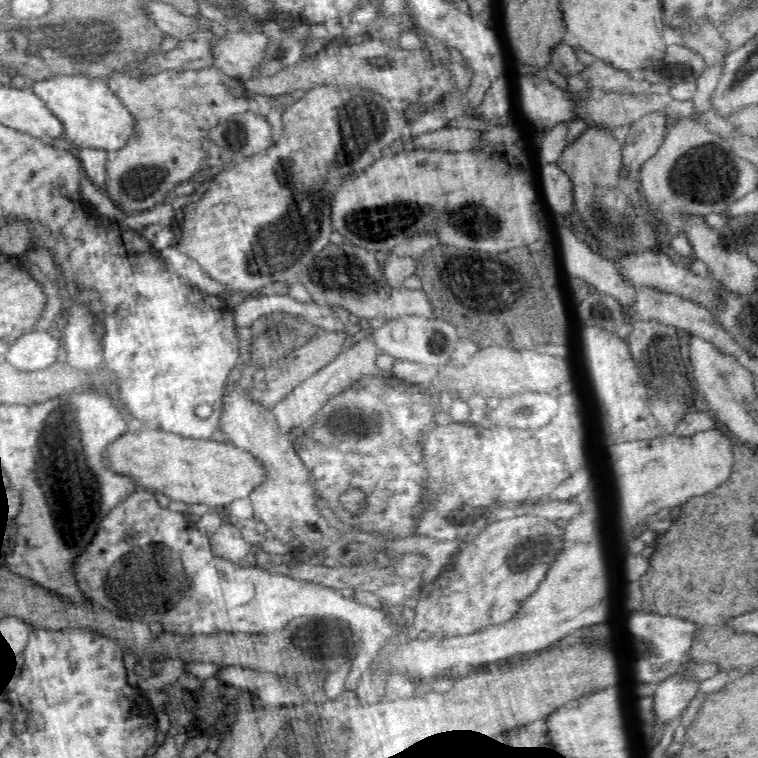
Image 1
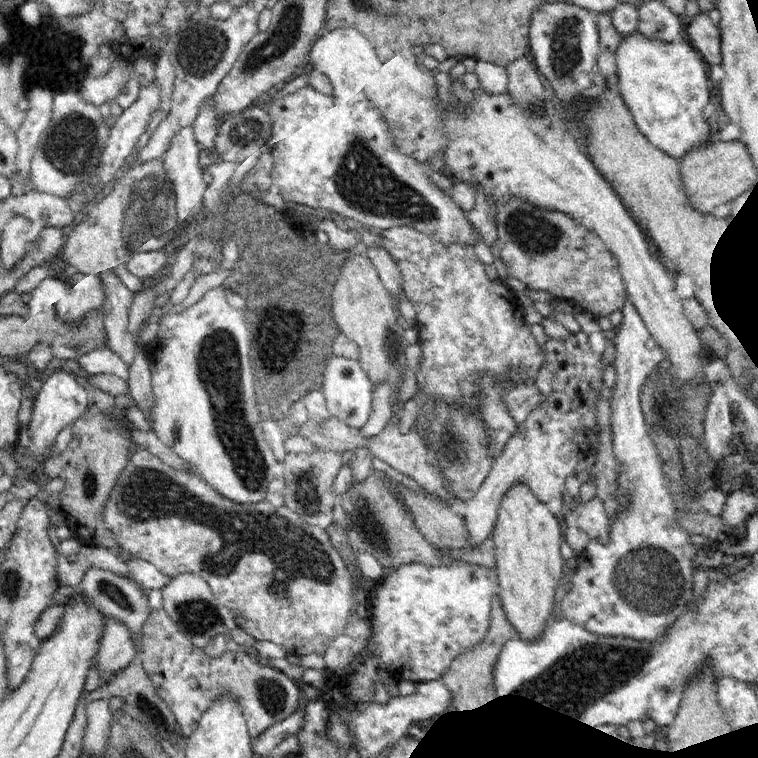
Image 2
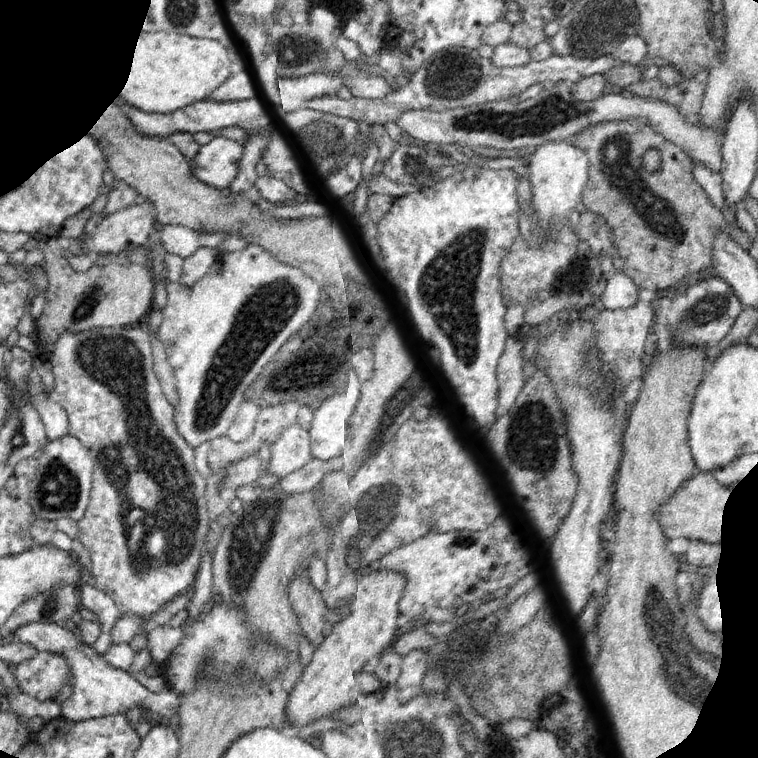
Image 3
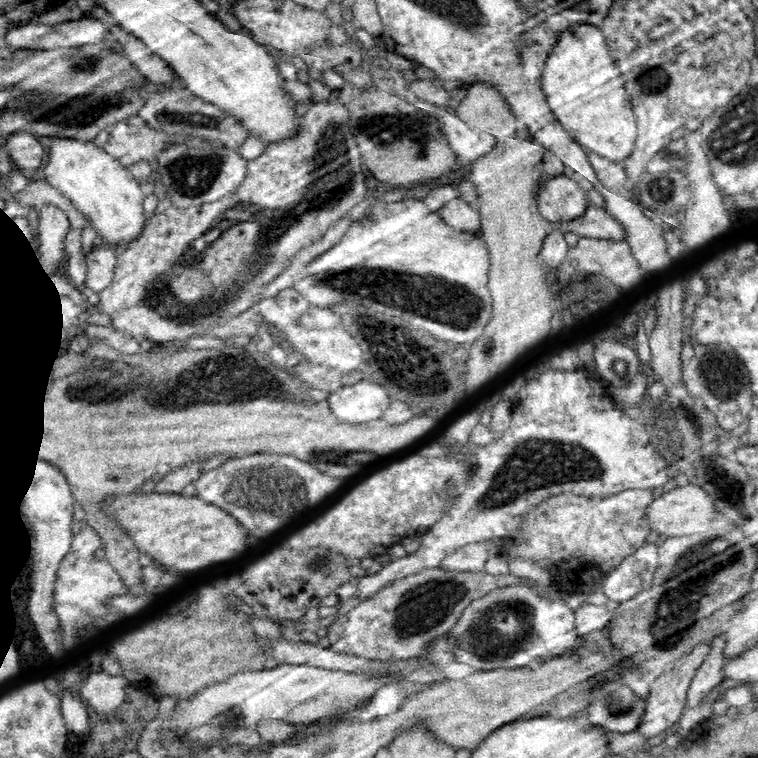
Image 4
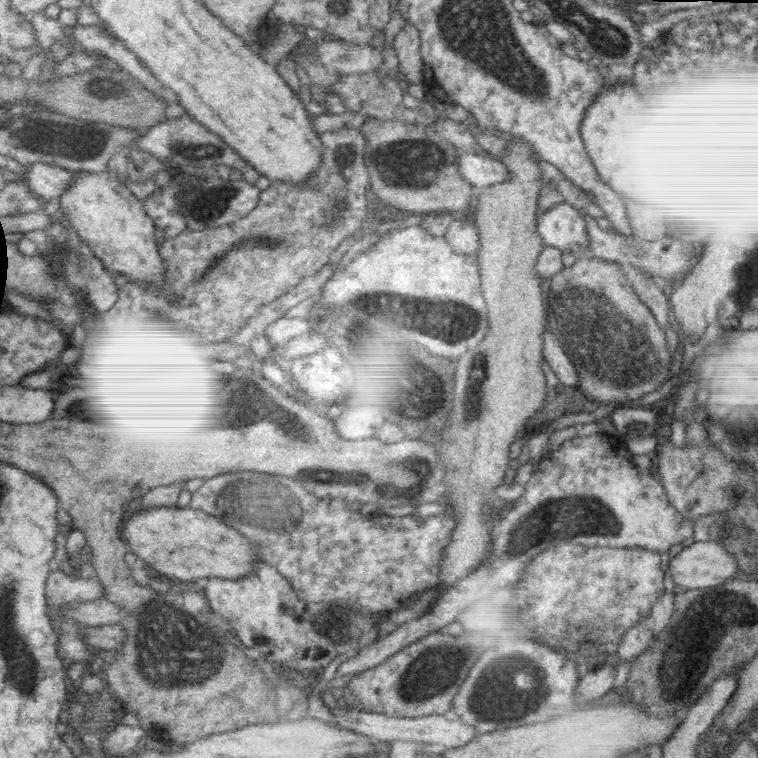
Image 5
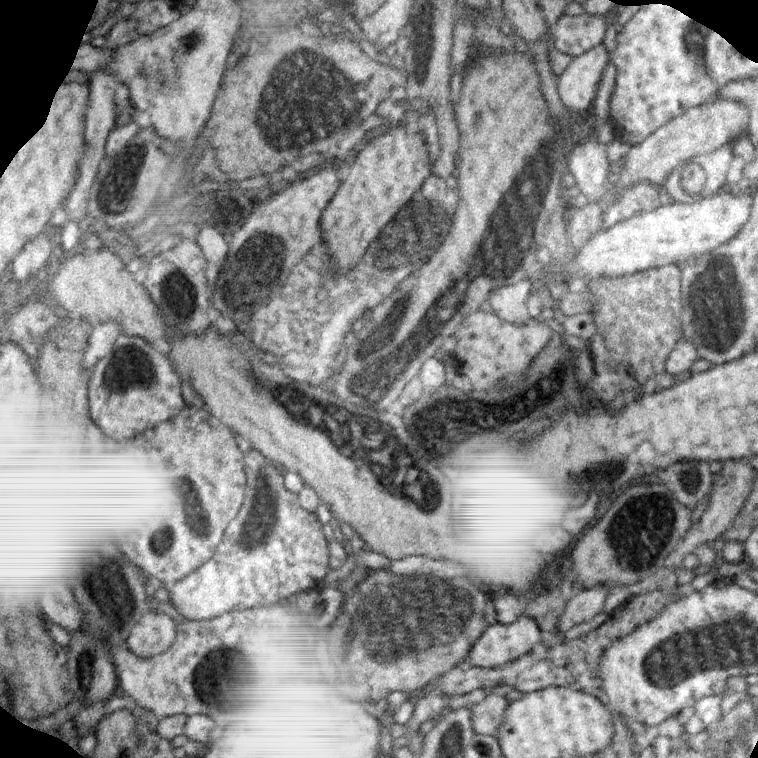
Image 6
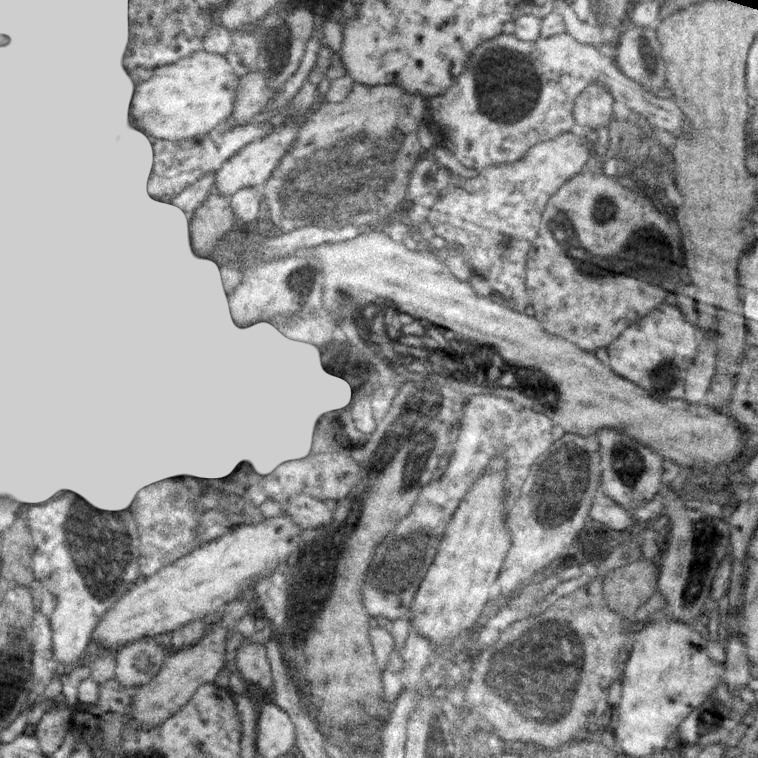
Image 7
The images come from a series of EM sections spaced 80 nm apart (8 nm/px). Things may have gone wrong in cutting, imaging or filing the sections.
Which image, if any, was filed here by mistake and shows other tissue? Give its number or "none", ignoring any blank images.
none

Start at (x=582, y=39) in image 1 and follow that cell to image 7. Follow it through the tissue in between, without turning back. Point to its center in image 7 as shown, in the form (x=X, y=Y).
(x=186, y=98)

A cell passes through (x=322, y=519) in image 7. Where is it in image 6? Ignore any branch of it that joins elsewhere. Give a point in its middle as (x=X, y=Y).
(x=509, y=303)

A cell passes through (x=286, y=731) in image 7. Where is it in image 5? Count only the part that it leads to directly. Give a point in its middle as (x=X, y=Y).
(x=14, y=405)

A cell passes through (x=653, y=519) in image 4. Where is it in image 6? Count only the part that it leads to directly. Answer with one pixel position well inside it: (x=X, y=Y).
(x=153, y=633)

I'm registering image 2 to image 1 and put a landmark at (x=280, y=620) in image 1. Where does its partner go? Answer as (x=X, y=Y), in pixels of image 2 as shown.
(x=652, y=442)

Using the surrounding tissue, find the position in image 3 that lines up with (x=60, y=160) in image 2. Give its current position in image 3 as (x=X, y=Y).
(x=281, y=54)

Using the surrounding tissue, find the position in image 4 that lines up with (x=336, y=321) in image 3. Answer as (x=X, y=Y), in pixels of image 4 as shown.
(x=457, y=364)

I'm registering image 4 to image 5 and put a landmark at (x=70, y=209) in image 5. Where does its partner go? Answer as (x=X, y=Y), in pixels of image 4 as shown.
(x=62, y=183)

